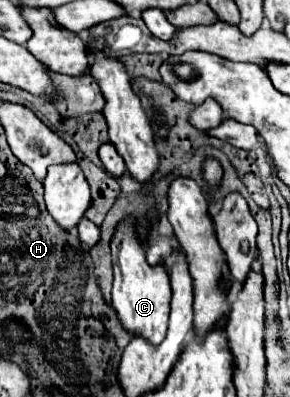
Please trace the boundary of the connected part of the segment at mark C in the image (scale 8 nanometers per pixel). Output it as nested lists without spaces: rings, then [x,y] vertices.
[[[132,219],[124,221],[124,223],[116,229],[116,235],[114,235],[110,247],[112,247],[112,265],[114,265],[112,307],[116,309],[120,323],[122,323],[124,329],[130,331],[132,335],[142,335],[142,337],[146,337],[152,345],[160,345],[162,339],[166,337],[166,325],[168,325],[168,315],[170,315],[170,297],[172,297],[168,271],[166,271],[162,265],[152,267],[152,265],[146,263],[146,245],[138,241]]]

